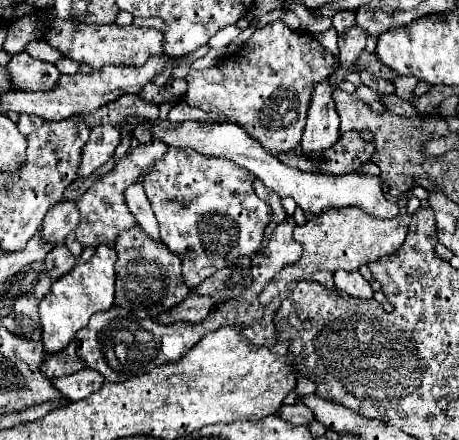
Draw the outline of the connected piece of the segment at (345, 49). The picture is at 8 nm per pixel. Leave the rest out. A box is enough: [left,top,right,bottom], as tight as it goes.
[329,25,367,89]

